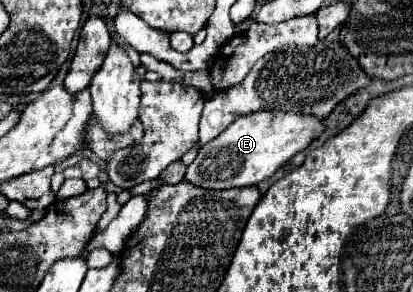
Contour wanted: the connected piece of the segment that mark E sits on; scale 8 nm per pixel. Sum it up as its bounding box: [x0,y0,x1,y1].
[183,111,323,189]

